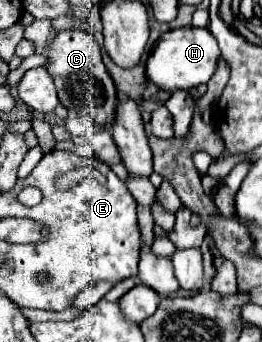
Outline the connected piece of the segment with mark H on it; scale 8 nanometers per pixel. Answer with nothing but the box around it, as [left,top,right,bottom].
[147,27,221,91]

